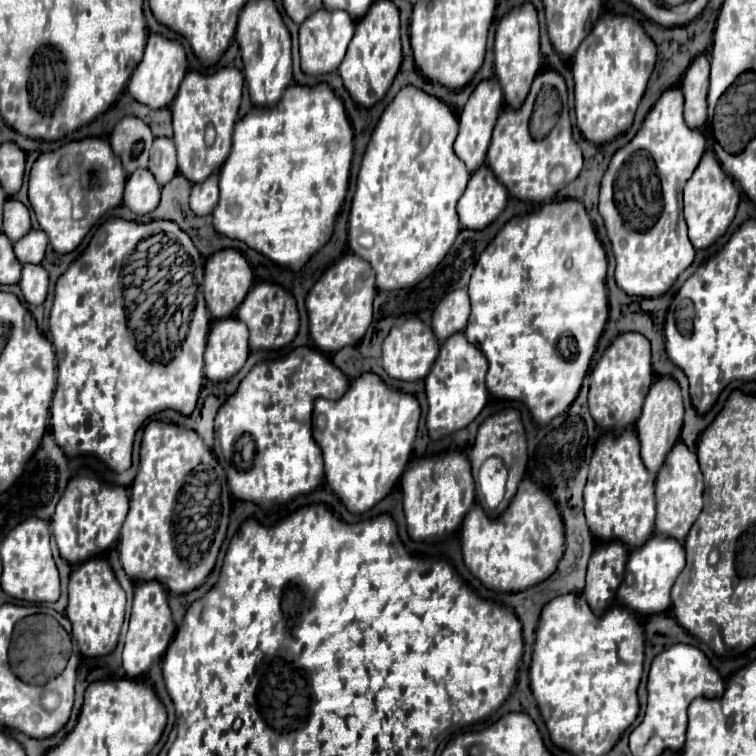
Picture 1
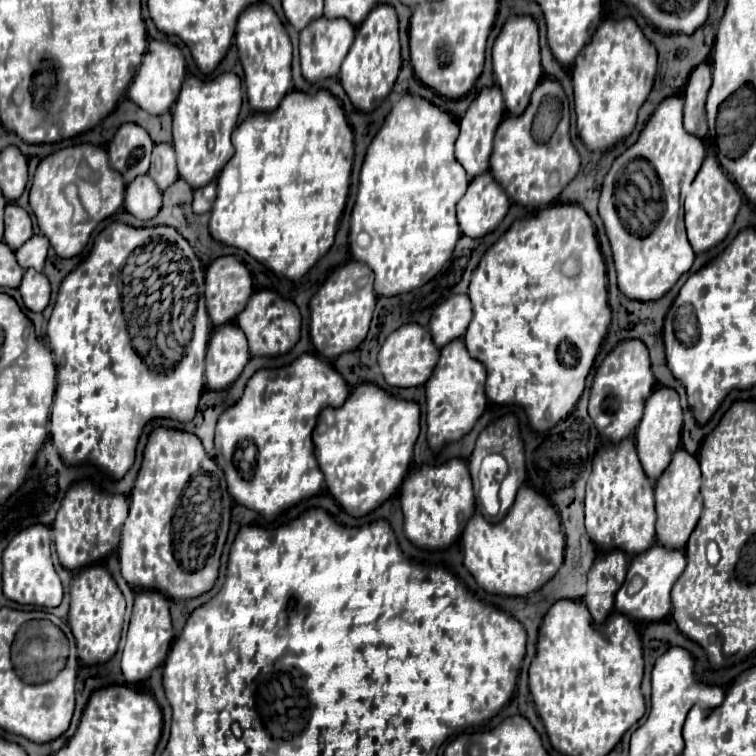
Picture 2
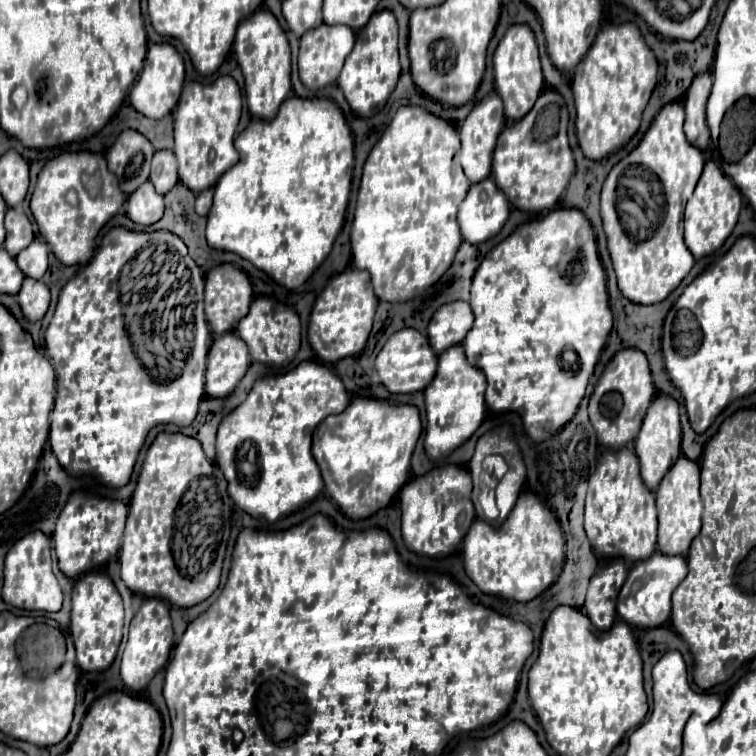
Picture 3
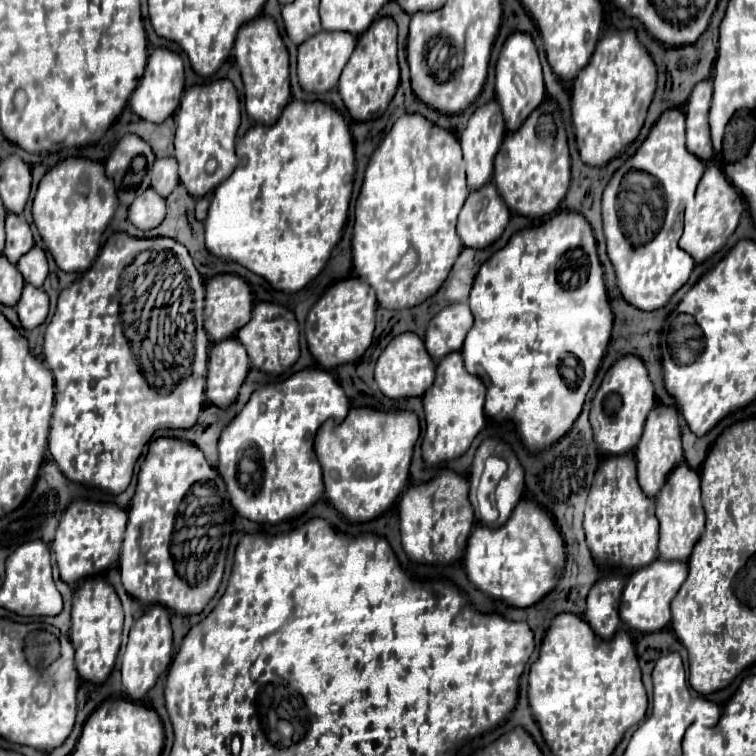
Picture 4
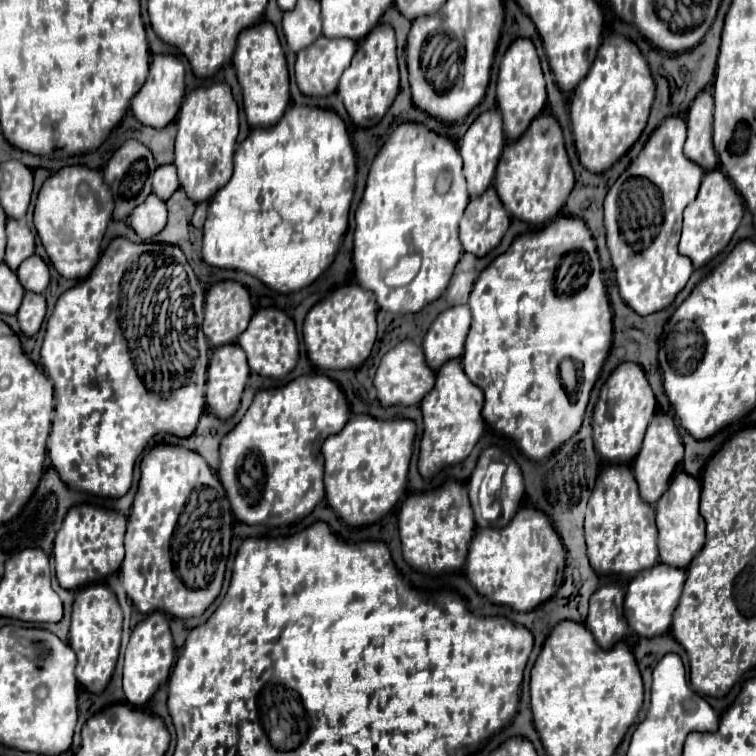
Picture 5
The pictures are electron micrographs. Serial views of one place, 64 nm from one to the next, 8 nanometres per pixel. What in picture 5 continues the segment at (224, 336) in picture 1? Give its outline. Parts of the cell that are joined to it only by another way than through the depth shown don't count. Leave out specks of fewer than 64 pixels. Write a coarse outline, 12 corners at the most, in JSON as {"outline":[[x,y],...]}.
{"outline":[[240,344],[214,348],[206,382],[210,412],[240,406],[248,360]]}

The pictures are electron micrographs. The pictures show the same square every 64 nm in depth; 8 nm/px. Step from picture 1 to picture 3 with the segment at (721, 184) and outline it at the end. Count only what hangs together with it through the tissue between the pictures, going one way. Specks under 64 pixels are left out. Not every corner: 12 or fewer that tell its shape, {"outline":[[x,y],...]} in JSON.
{"outline":[[714,160],[684,210],[694,258],[724,244],[742,196]]}

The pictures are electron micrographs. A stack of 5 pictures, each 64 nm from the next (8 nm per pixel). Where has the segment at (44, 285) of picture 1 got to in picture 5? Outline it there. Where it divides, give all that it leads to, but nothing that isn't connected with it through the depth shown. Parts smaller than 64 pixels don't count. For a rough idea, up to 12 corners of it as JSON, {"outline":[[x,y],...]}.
{"outline":[[26,292],[16,316],[34,336],[46,316],[46,298]]}

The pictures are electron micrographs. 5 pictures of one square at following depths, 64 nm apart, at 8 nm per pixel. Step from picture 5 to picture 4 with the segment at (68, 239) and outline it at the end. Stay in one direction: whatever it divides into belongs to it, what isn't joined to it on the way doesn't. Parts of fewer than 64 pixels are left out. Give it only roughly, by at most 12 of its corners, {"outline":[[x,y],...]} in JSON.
{"outline":[[66,158],[32,202],[44,246],[84,272],[118,208],[104,164]]}

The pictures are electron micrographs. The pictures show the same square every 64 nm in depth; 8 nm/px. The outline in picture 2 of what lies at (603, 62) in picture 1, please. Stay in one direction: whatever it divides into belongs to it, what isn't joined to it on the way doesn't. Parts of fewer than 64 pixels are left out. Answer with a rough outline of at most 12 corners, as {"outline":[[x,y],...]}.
{"outline":[[604,20],[572,70],[578,132],[604,152],[634,130],[656,48]]}

